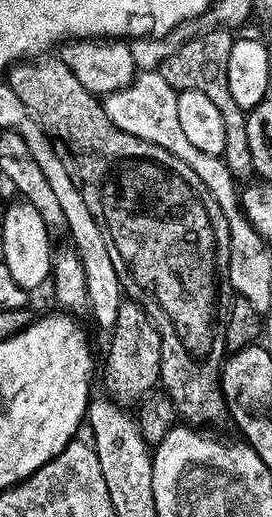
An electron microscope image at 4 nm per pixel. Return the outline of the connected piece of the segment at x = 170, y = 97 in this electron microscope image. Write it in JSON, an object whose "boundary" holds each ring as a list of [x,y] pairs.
{"boundary":[[[157,69],[142,70],[133,84],[116,93],[106,94],[101,101],[106,115],[114,126],[147,142],[157,144],[175,155],[185,166],[198,174],[204,186],[229,186],[233,183],[233,178],[225,160],[220,156],[207,154],[197,149],[185,137],[183,125],[179,122],[178,90],[161,73]]]}

